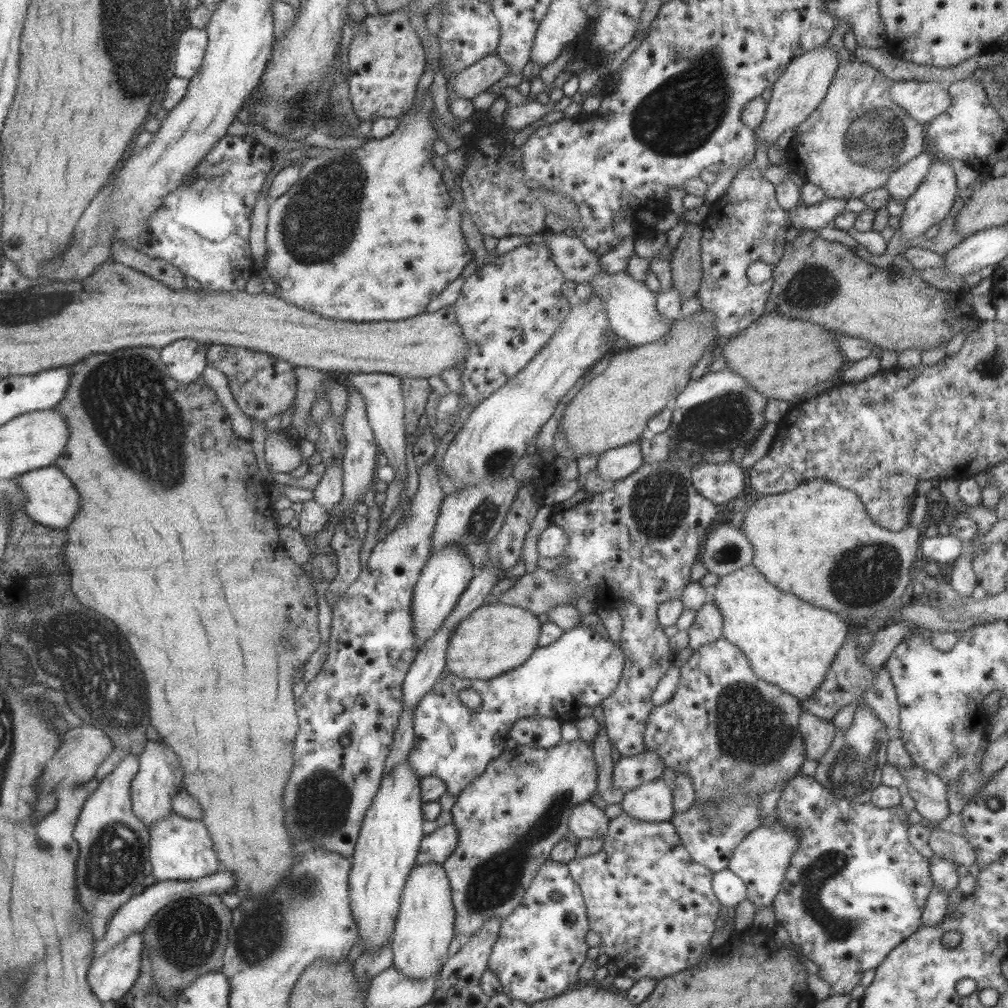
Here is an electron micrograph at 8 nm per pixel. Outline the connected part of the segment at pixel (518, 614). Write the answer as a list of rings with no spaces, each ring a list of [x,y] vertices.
[[[486,603],[467,614],[445,648],[445,666],[460,679],[489,680],[525,662],[537,648],[542,622],[519,606]]]

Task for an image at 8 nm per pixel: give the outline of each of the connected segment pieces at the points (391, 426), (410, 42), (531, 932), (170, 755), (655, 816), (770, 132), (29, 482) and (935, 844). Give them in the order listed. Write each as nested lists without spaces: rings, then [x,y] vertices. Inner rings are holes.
[[[338,373],[337,380],[346,384],[351,384],[359,391],[365,403],[367,421],[371,425],[374,439],[378,446],[378,451],[387,458],[387,464],[395,469],[393,479],[402,479],[403,490],[400,493],[399,502],[405,497],[405,435],[404,435],[404,402],[401,394],[401,378],[394,374],[383,373]]]
[[[391,12],[367,15],[361,22],[359,31],[354,34],[347,46],[347,70],[350,73],[348,94],[355,116],[359,117],[360,121],[374,121],[381,117],[401,117],[414,102],[417,83],[424,72],[425,65],[422,47],[405,15]]]
[[[548,858],[537,869],[518,906],[513,907],[513,911],[501,919],[497,940],[487,958],[487,970],[498,976],[502,992],[508,998],[531,1005],[557,997],[567,991],[569,984],[577,984],[579,967],[586,959],[585,952],[588,946],[584,938],[588,929],[588,918],[581,891],[571,878],[567,864]],[[551,894],[559,894],[559,899],[554,900]]]
[[[147,741],[138,754],[139,769],[130,784],[131,811],[149,828],[173,811],[171,797],[183,789],[183,774],[177,755],[163,742]]]
[[[657,778],[639,784],[623,795],[619,805],[627,815],[647,822],[669,821],[673,814],[671,788]]]
[[[818,47],[793,58],[784,72],[770,87],[771,98],[766,104],[763,120],[753,128],[753,138],[765,142],[765,146],[773,145],[778,136],[785,130],[794,129],[807,118],[826,96],[828,87],[837,70],[839,58],[833,48]]]
[[[55,465],[17,474],[15,481],[17,481],[17,485],[22,490],[22,494],[26,496],[23,511],[36,524],[65,530],[80,510],[80,495],[77,493],[75,487],[73,487],[73,483],[69,481],[69,478],[65,477],[63,471],[59,467],[55,467]]]
[[[935,828],[929,835],[928,844],[933,855],[951,859],[956,865],[969,868],[975,862],[973,847],[961,835]]]

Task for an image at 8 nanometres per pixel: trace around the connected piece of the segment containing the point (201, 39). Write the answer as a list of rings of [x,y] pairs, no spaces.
[[[189,28],[181,32],[177,38],[175,50],[174,72],[175,77],[191,79],[199,70],[208,44],[205,30]]]

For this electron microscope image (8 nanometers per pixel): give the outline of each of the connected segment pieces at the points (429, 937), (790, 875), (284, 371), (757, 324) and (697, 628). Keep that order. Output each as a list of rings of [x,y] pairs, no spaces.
[[[425,863],[413,867],[403,885],[401,904],[393,923],[391,967],[412,980],[424,980],[439,973],[448,957],[449,942],[454,937],[454,912],[451,887],[443,865]]]
[[[795,774],[781,791],[775,810],[775,821],[799,835],[781,890],[770,906],[777,926],[785,928],[799,954],[819,967],[817,976],[829,984],[830,993],[849,994],[860,985],[864,972],[875,969],[893,947],[921,925],[921,910],[932,887],[929,859],[909,844],[907,812],[900,804],[879,808],[871,802],[852,803],[836,798],[812,777]]]
[[[210,344],[205,350],[205,362],[213,363],[213,367],[223,372],[237,406],[253,419],[269,420],[285,412],[294,401],[294,366],[279,357],[251,349]]]
[[[764,313],[736,336],[719,342],[716,352],[717,356],[725,359],[725,367],[741,375],[755,391],[763,393],[768,399],[785,400],[796,405],[807,389],[823,382],[848,364],[839,353],[835,336],[837,332],[812,322]]]
[[[709,601],[699,607],[691,626],[687,629],[687,635],[689,636],[687,646],[693,651],[697,650],[697,647],[703,646],[703,644],[718,640],[721,634],[721,611],[713,606],[712,601]]]

